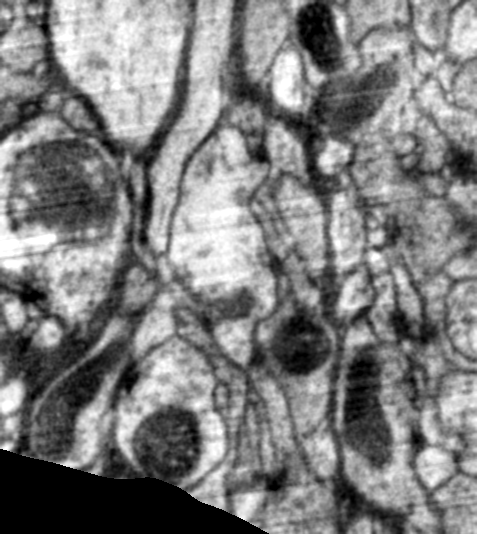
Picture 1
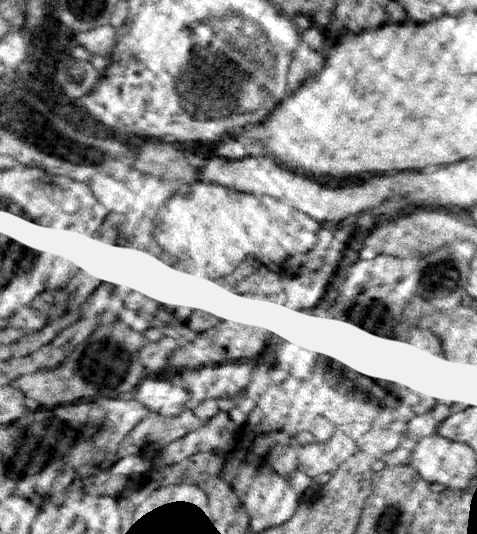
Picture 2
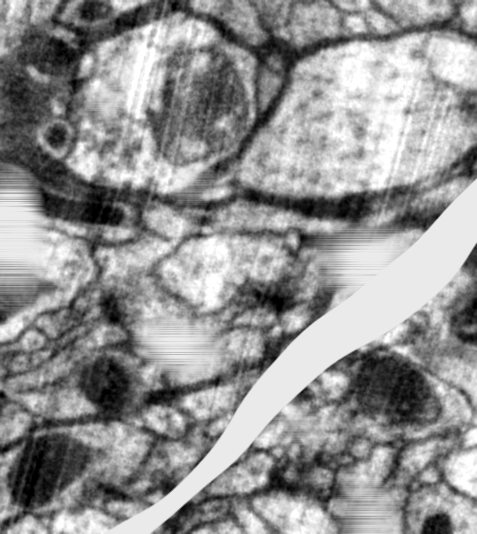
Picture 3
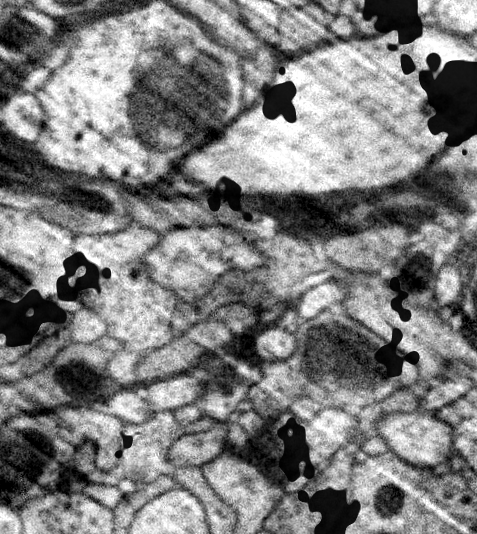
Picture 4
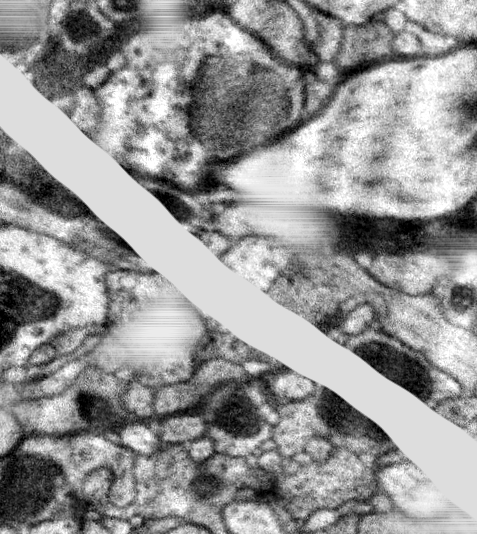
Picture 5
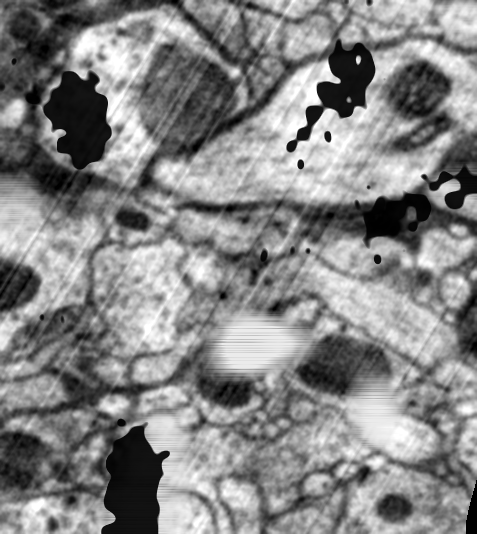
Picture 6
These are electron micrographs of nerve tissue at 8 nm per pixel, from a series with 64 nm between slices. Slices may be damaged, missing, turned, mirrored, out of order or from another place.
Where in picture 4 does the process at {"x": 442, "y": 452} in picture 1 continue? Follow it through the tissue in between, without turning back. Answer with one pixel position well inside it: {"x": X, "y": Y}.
{"x": 5, "y": 523}

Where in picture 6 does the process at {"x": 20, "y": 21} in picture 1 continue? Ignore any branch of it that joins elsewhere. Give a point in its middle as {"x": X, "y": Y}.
{"x": 301, "y": 40}

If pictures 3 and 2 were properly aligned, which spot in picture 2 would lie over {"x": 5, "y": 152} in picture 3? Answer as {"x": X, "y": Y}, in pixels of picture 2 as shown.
{"x": 20, "y": 84}

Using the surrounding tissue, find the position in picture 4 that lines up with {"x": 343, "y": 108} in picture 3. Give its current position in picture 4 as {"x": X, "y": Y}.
{"x": 330, "y": 108}

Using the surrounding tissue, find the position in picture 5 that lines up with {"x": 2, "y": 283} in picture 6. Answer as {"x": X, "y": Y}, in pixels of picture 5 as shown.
{"x": 23, "y": 301}

